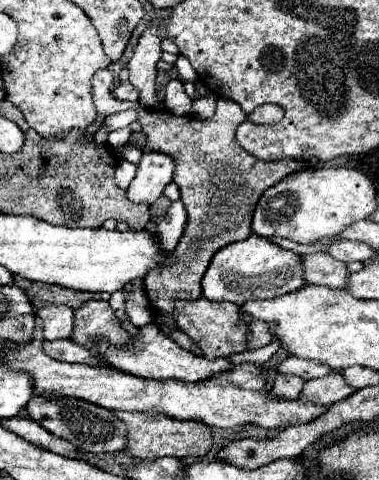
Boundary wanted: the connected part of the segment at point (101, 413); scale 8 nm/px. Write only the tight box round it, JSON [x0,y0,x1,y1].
[27,399,125,453]

